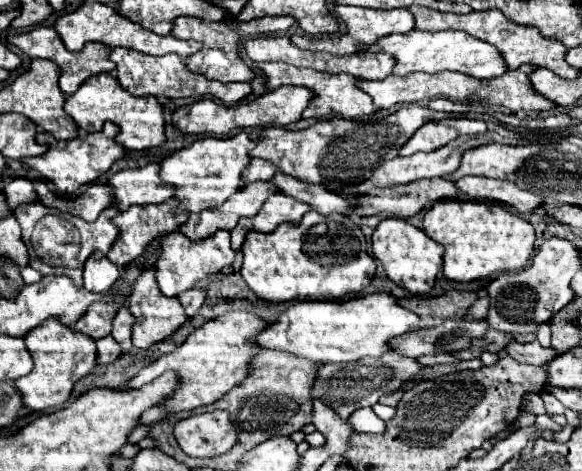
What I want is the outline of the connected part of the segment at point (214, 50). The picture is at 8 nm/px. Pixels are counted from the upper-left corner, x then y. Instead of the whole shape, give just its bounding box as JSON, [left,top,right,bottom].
[171,18,255,82]

